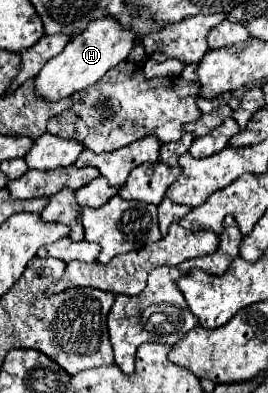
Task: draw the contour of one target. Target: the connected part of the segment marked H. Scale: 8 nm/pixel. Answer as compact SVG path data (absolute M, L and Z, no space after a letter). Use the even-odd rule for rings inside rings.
M113 17L91 21L85 33L79 33L77 37L69 39L65 49L45 63L45 67L39 71L35 79L35 91L49 101L59 101L63 97L73 95L75 91L83 91L89 85L97 83L111 67L125 61L133 45L135 45L133 29L121 29L121 25L113 21Z

